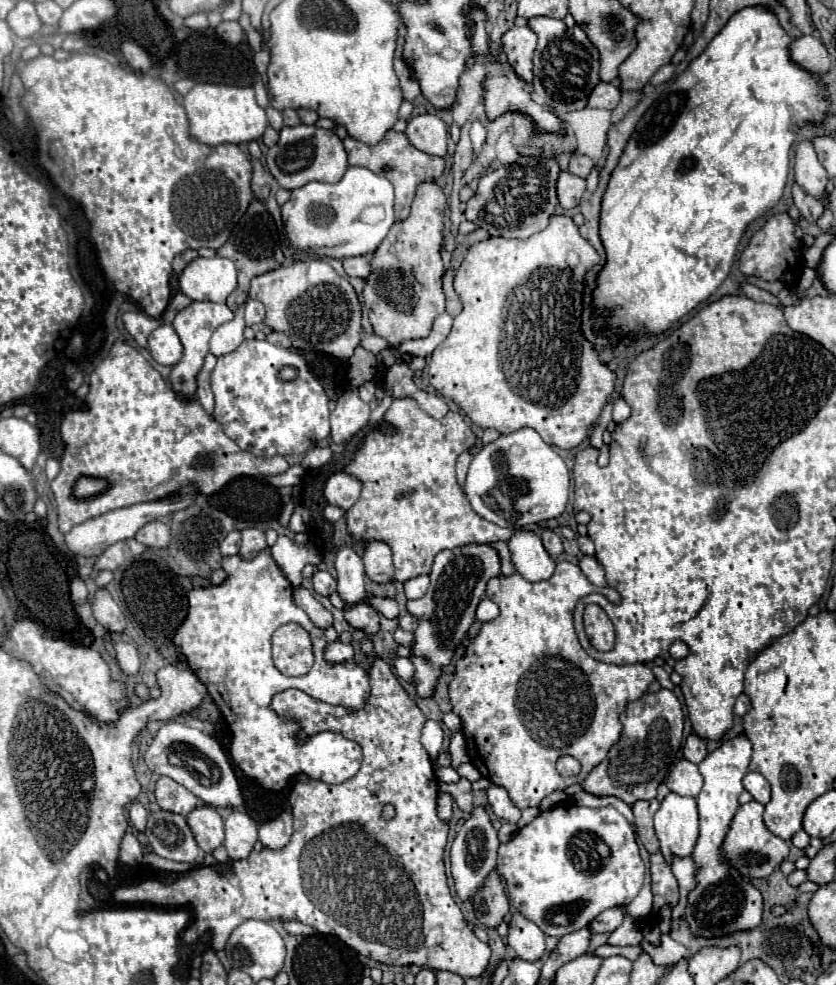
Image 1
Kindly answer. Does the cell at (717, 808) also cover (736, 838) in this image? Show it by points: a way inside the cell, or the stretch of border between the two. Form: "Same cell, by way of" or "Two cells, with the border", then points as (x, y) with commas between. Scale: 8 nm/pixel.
Two cells, with the border (740, 805), (729, 825), (729, 832), (725, 835), (721, 851), (725, 861), (739, 871), (744, 878), (750, 880)

